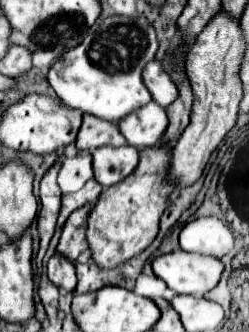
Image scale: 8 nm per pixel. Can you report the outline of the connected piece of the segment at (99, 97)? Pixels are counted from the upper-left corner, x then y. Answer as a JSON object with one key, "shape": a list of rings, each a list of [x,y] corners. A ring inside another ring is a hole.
{"shape":[[[110,16],[94,24],[84,40],[62,54],[48,70],[48,82],[58,98],[72,108],[94,114],[108,122],[118,122],[130,110],[152,100],[142,82],[146,62],[154,58],[158,40],[154,26],[144,16]]]}

